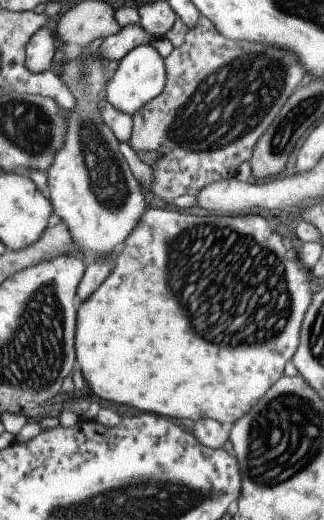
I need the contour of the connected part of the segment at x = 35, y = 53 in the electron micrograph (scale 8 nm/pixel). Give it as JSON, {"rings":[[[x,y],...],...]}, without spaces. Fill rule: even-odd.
{"rings":[[[42,26],[28,39],[24,47],[26,69],[30,73],[42,73],[48,70],[55,49],[53,36],[46,26]]]}

